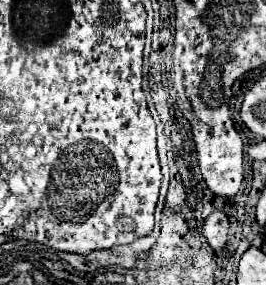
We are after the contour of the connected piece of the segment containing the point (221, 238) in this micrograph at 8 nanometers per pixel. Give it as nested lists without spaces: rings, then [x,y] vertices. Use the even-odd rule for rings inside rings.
[[[213,211],[203,225],[203,235],[207,237],[207,243],[213,247],[213,251],[223,249],[227,243],[227,233],[229,233],[229,219],[223,211]]]

